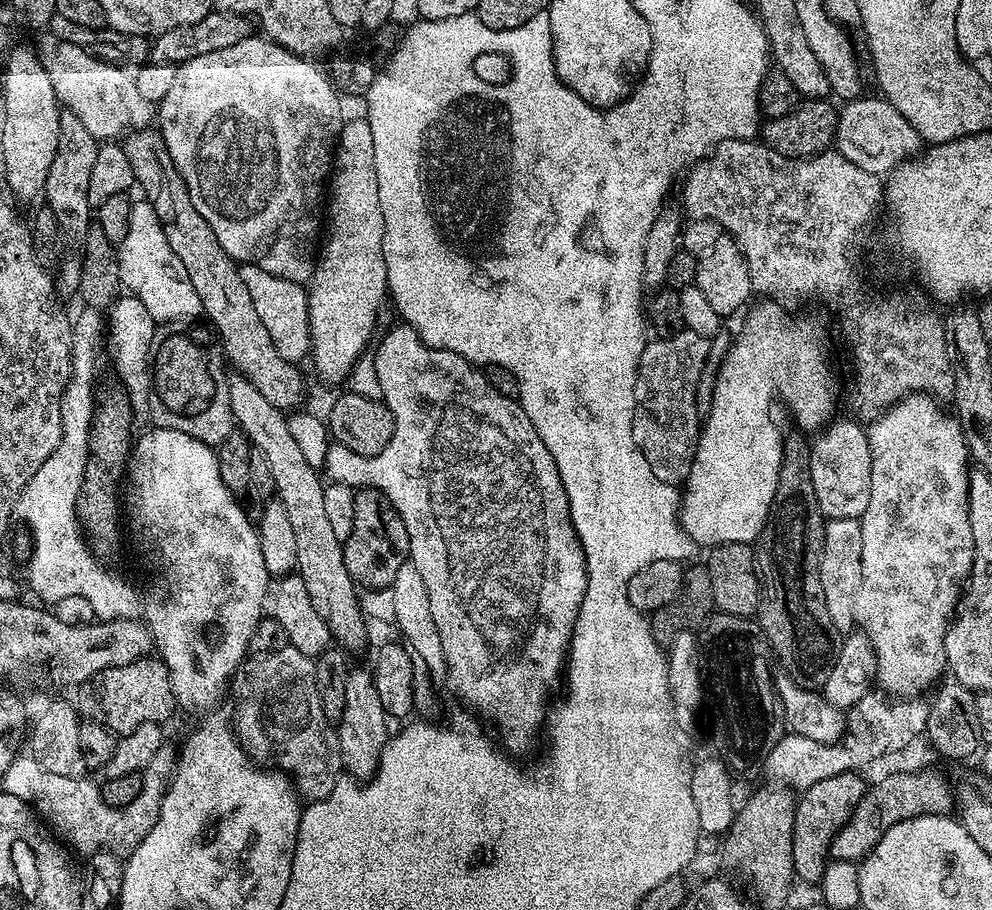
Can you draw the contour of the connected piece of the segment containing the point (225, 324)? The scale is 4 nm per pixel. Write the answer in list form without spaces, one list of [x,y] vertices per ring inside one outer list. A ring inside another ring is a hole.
[[[147,127],[129,132],[123,137],[122,147],[126,158],[130,158],[130,170],[134,170],[138,188],[148,195],[145,196],[147,203],[151,204],[166,234],[166,242],[170,242],[170,250],[178,254],[178,259],[190,274],[194,290],[201,299],[203,315],[208,316],[207,323],[214,329],[227,363],[231,367],[233,364],[236,367],[233,369],[245,376],[250,386],[255,386],[266,397],[270,406],[281,410],[299,409],[300,399],[304,396],[301,369],[278,354],[266,326],[262,326],[262,318],[258,318],[258,310],[254,310],[254,302],[250,302],[250,290],[246,290],[246,282],[242,282],[237,261],[231,260],[226,250],[218,246],[218,238],[214,230],[210,230],[210,222],[198,214],[190,198],[190,190],[160,131]]]

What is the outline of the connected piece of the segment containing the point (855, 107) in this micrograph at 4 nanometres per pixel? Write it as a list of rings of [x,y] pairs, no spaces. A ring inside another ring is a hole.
[[[864,94],[857,99],[847,101],[843,107],[839,109],[836,117],[834,148],[842,154],[842,158],[854,162],[854,166],[862,166],[862,170],[880,176],[894,171],[901,162],[913,159],[921,151],[922,141],[918,130],[914,130],[914,126],[910,126],[910,122],[906,122],[906,118],[902,118],[902,114],[898,114],[896,107],[886,98],[880,97],[879,100],[876,96]]]

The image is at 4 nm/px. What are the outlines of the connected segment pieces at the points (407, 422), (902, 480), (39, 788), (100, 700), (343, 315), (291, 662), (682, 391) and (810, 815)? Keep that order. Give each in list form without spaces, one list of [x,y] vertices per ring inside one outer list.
[[[403,322],[397,325],[397,328],[390,329],[381,338],[380,345],[377,346],[376,352],[374,351],[376,381],[380,387],[378,396],[390,410],[394,420],[394,434],[390,442],[386,442],[383,450],[373,456],[354,454],[354,450],[346,446],[335,442],[329,443],[322,468],[324,472],[328,471],[327,479],[331,483],[344,484],[353,490],[376,488],[392,503],[394,510],[398,510],[402,522],[406,522],[410,563],[418,570],[418,574],[422,574],[422,583],[426,586],[426,594],[430,598],[430,614],[434,618],[434,626],[438,626],[438,638],[442,638],[446,681],[448,680],[449,686],[469,704],[465,705],[477,717],[496,723],[501,736],[499,739],[505,749],[528,748],[536,736],[536,731],[539,728],[541,731],[545,723],[545,709],[550,704],[548,695],[559,684],[561,687],[562,673],[568,659],[568,645],[572,643],[574,622],[588,585],[588,567],[583,564],[584,551],[576,531],[572,528],[564,483],[558,474],[554,458],[550,458],[550,450],[546,450],[546,442],[538,438],[538,430],[534,430],[534,422],[526,418],[519,399],[498,394],[498,390],[494,390],[494,386],[490,386],[490,382],[484,377],[483,371],[466,358],[450,350],[431,348],[428,344],[423,344],[420,335],[410,325]]]
[[[912,392],[903,396],[897,404],[891,404],[876,420],[867,425],[866,431],[870,442],[870,503],[867,504],[863,516],[860,517],[862,526],[862,572],[860,589],[856,592],[854,605],[854,620],[868,636],[877,658],[875,679],[879,687],[892,698],[916,698],[941,679],[940,671],[944,672],[947,665],[944,639],[946,630],[960,606],[960,597],[972,574],[974,562],[974,534],[970,530],[970,510],[968,509],[968,474],[970,457],[968,443],[964,441],[964,431],[960,428],[959,419],[955,415],[943,412],[937,401],[927,392]]]
[[[162,746],[143,770],[142,794],[138,794],[138,798],[134,798],[130,806],[115,808],[102,802],[99,783],[91,784],[88,778],[78,776],[66,778],[66,774],[50,774],[50,770],[41,768],[32,755],[20,754],[2,777],[2,790],[33,805],[41,821],[57,837],[63,838],[73,853],[91,854],[103,850],[127,854],[136,849],[138,842],[142,842],[146,834],[150,834],[173,771],[174,752],[168,746]]]
[[[149,658],[130,662],[130,666],[118,666],[117,668],[107,668],[97,674],[95,678],[83,685],[84,701],[79,701],[78,711],[84,720],[93,720],[102,726],[106,726],[110,731],[117,734],[133,732],[138,730],[138,726],[143,724],[160,724],[172,716],[172,711],[177,711],[176,695],[170,682],[168,667],[159,658]]]
[[[345,119],[343,128],[340,129],[340,139],[336,141],[330,187],[326,192],[326,239],[319,249],[316,257],[316,269],[312,271],[312,279],[306,285],[308,294],[308,313],[310,314],[310,334],[312,335],[312,350],[310,364],[316,367],[316,372],[328,384],[336,384],[339,380],[347,381],[356,361],[365,355],[368,339],[376,328],[376,315],[380,312],[380,303],[388,296],[388,279],[386,278],[386,208],[378,202],[378,174],[374,170],[374,134],[370,134],[367,119]]]
[[[286,646],[282,650],[249,655],[244,663],[236,669],[236,674],[230,681],[230,700],[232,696],[233,702],[236,703],[236,720],[234,716],[236,739],[244,745],[249,757],[251,757],[253,761],[271,762],[279,771],[288,773],[292,783],[296,786],[296,791],[308,802],[326,798],[330,794],[330,790],[334,790],[337,780],[339,780],[342,775],[338,734],[336,733],[333,721],[328,720],[326,714],[323,713],[322,702],[318,696],[318,688],[315,685],[315,664],[316,661],[313,657],[302,654],[297,648]]]
[[[687,330],[670,338],[652,338],[645,343],[636,367],[636,405],[632,411],[632,437],[650,462],[654,478],[683,485],[694,462],[702,419],[695,405],[698,376],[710,354],[711,339]]]
[[[859,771],[834,774],[834,778],[822,778],[822,782],[814,782],[814,786],[799,793],[792,835],[792,871],[797,881],[805,880],[814,886],[821,883],[831,842],[865,794],[866,783],[860,776]]]

